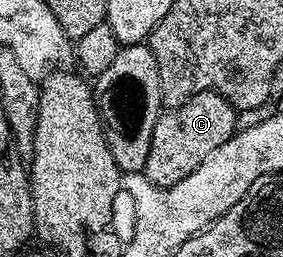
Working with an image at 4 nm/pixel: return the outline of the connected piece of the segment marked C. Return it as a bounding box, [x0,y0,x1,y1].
[144,91,239,188]

